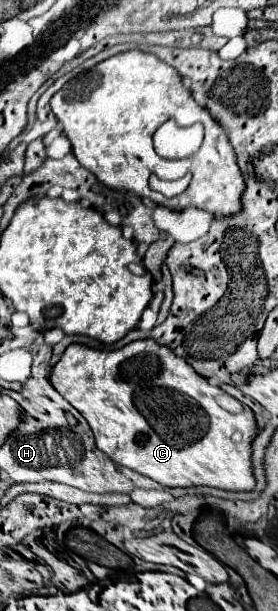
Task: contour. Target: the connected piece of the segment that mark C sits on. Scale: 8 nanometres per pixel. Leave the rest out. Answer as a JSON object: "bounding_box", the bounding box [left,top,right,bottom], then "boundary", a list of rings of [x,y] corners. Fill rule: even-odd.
{"bounding_box":[51,339,259,491],"boundary":[[[141,339],[141,341],[133,341],[129,345],[125,345],[123,349],[117,351],[97,351],[97,349],[89,349],[85,345],[69,345],[65,349],[65,353],[61,355],[61,359],[57,361],[57,365],[51,371],[51,385],[85,417],[85,421],[89,423],[95,441],[97,441],[97,449],[103,451],[111,461],[115,461],[121,467],[133,469],[137,473],[143,473],[151,479],[155,479],[157,483],[161,483],[163,487],[195,487],[195,485],[207,485],[207,487],[217,487],[217,489],[225,489],[225,491],[253,491],[255,489],[255,477],[253,477],[253,463],[251,463],[251,455],[253,455],[253,441],[259,433],[257,427],[257,419],[255,413],[245,405],[241,413],[229,413],[225,411],[219,403],[217,397],[223,395],[223,391],[219,387],[209,385],[207,379],[203,379],[201,375],[195,373],[195,369],[181,357],[177,357],[169,347],[159,345],[153,339]],[[239,431],[241,433],[241,441],[233,441],[233,433]]]}

